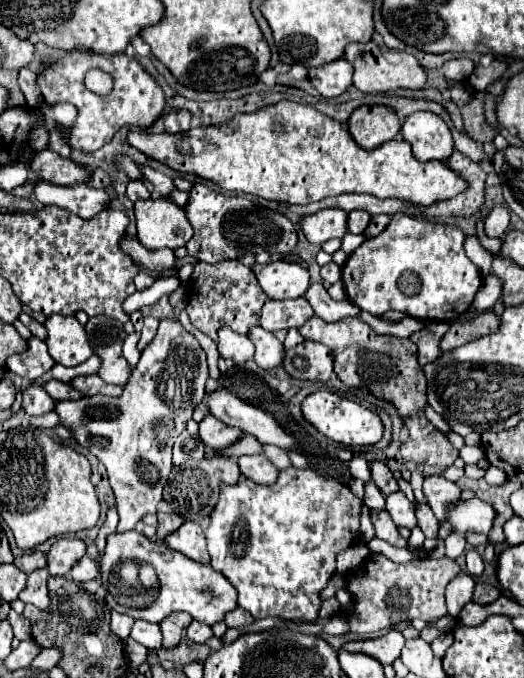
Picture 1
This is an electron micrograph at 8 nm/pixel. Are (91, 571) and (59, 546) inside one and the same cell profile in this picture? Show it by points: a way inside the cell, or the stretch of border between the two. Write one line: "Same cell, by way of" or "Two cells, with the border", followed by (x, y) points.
Two cells, with the border (68, 577), (70, 570), (74, 567), (74, 564), (77, 564), (78, 560), (80, 560), (80, 558), (82, 558), (82, 556), (85, 555)

